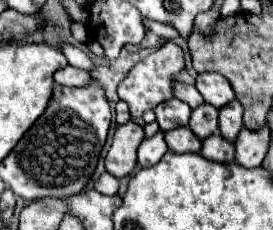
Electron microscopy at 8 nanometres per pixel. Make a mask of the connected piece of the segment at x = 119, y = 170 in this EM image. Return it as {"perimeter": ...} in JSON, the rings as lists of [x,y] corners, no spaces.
{"perimeter":[[[129,120],[127,124],[117,126],[113,144],[105,158],[105,170],[115,178],[123,178],[133,172],[137,164],[137,146],[143,142],[143,126]]]}

